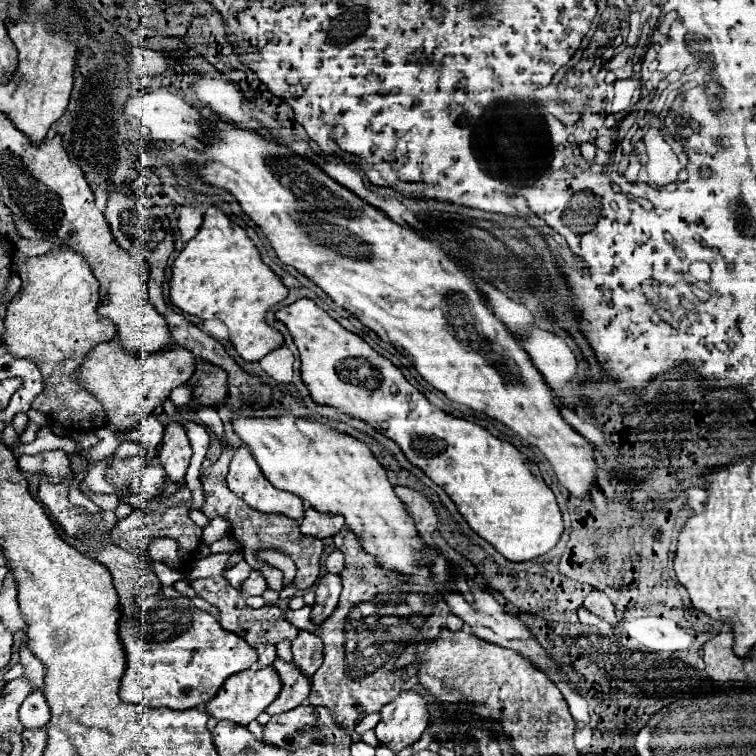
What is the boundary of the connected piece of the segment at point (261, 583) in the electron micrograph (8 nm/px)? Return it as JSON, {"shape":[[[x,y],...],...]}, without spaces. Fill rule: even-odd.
{"shape":[[[253,572],[253,574],[241,584],[241,590],[247,592],[249,596],[261,596],[261,594],[267,590],[267,582],[265,582],[265,578],[261,576],[261,572]]]}

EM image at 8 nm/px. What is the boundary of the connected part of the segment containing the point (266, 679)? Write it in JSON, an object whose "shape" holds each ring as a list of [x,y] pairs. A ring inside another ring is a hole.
{"shape":[[[271,666],[263,670],[243,670],[237,676],[231,676],[231,680],[223,684],[219,696],[215,696],[211,704],[207,704],[207,714],[211,714],[217,720],[229,720],[239,726],[247,726],[271,704],[271,700],[275,700],[279,688],[281,688],[281,680]]]}

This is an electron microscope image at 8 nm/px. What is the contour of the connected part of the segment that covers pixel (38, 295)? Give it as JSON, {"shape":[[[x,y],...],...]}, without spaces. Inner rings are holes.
{"shape":[[[59,248],[43,256],[27,258],[19,268],[21,290],[7,306],[5,334],[1,342],[11,356],[31,358],[41,374],[45,388],[33,400],[33,410],[51,418],[69,432],[99,430],[107,416],[99,400],[81,388],[77,372],[89,350],[101,342],[115,338],[115,324],[95,312],[99,300],[99,284],[91,274],[89,264],[77,252]]]}

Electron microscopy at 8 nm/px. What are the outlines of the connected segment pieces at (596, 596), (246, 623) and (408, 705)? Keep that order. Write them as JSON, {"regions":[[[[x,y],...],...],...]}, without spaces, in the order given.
{"regions":[[[[593,590],[587,598],[585,598],[585,602],[583,602],[583,606],[589,610],[589,612],[593,612],[595,616],[599,616],[601,620],[605,620],[607,624],[617,624],[617,616],[615,616],[615,608],[613,608],[613,604],[611,604],[611,600],[603,594],[603,592],[599,592],[599,590]]],[[[211,576],[211,578],[199,578],[193,580],[193,588],[197,592],[197,596],[201,596],[203,600],[207,600],[211,606],[215,606],[221,612],[221,628],[225,628],[227,632],[235,632],[237,636],[243,636],[243,640],[251,646],[257,646],[261,642],[281,642],[281,640],[293,640],[297,636],[297,628],[287,622],[285,612],[277,606],[263,606],[263,608],[249,608],[241,596],[241,592],[237,592],[223,576]]],[[[405,690],[393,702],[389,702],[387,706],[381,708],[381,720],[375,726],[375,734],[383,746],[387,746],[395,754],[399,754],[403,748],[415,744],[421,738],[425,728],[427,728],[427,702],[425,702],[425,698],[413,690]]]]}

